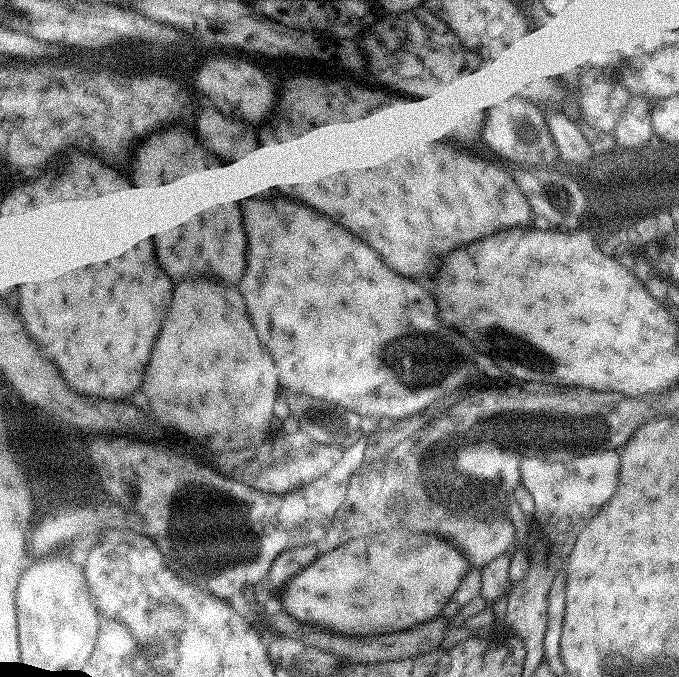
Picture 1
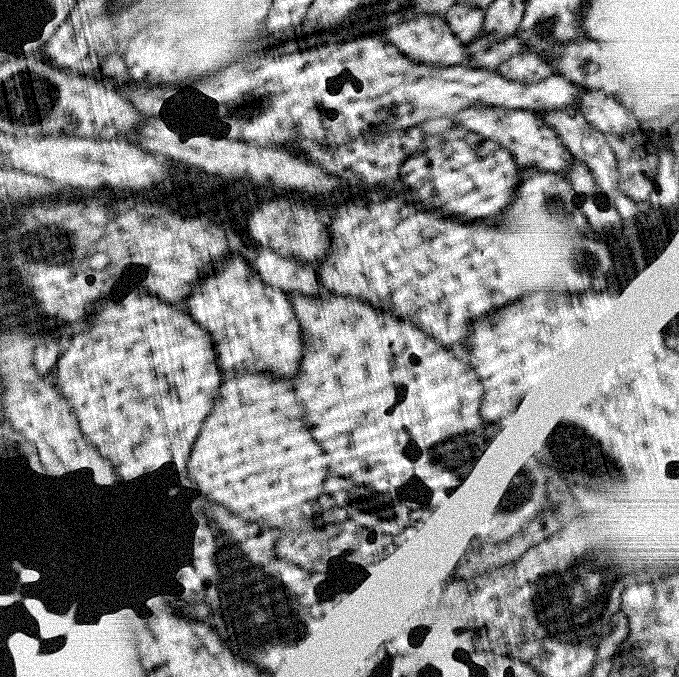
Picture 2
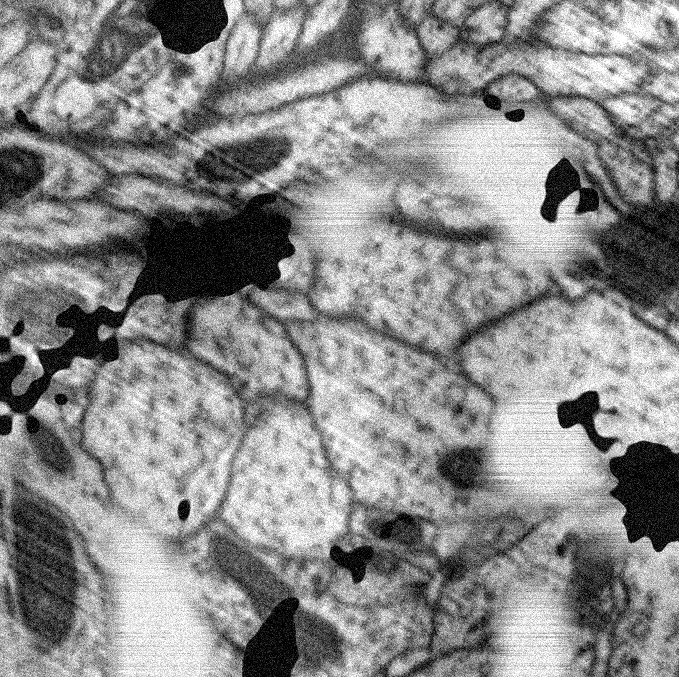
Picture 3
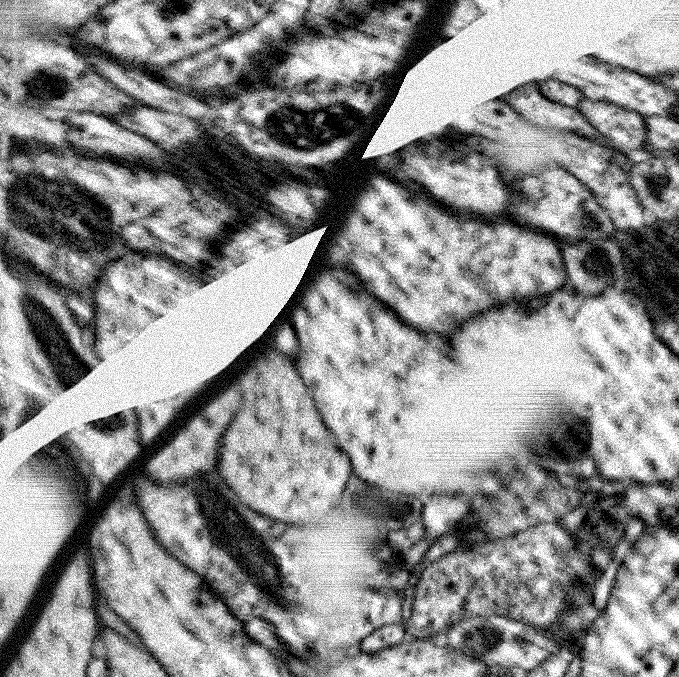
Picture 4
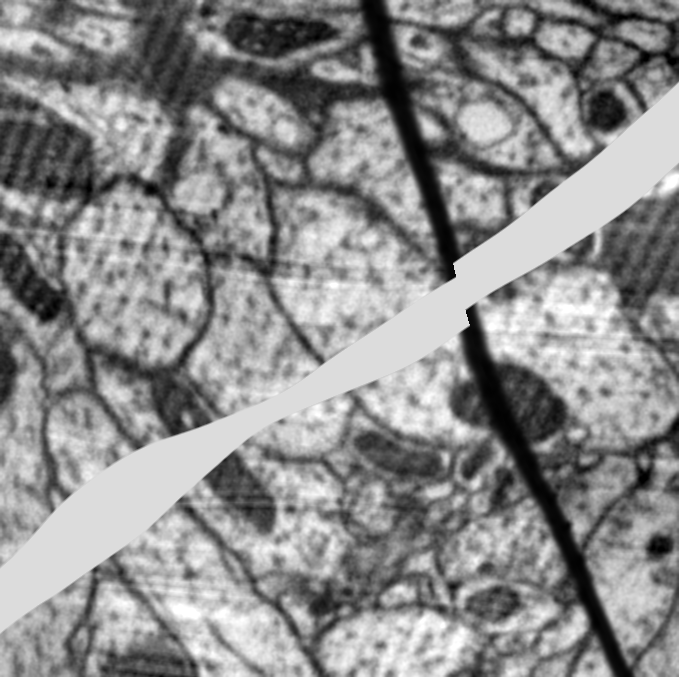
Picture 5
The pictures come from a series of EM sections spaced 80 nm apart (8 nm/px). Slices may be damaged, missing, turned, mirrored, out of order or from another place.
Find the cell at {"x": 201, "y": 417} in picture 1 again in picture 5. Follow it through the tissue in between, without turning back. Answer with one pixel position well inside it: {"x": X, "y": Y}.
{"x": 257, "y": 372}

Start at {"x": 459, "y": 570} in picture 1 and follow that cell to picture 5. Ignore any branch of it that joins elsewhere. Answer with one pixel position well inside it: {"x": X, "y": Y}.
{"x": 375, "y": 656}

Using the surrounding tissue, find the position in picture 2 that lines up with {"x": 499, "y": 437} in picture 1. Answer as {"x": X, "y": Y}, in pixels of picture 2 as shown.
{"x": 594, "y": 568}

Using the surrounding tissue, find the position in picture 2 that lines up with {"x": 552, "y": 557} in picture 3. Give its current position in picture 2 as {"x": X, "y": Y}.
{"x": 554, "y": 574}

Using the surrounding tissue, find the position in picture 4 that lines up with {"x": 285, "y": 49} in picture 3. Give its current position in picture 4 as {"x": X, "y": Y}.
{"x": 361, "y": 18}

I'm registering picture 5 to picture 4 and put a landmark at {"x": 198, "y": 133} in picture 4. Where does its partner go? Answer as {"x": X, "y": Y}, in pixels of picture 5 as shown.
{"x": 155, "y": 45}

